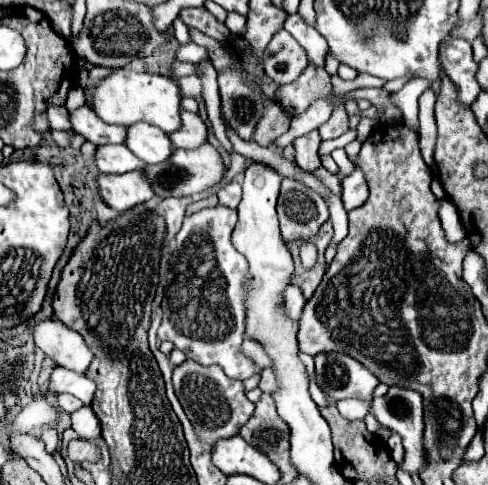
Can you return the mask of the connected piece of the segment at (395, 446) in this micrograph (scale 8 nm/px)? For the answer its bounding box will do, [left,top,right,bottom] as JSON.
[388,433,404,463]

